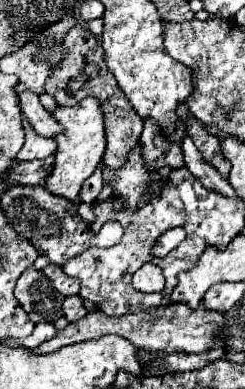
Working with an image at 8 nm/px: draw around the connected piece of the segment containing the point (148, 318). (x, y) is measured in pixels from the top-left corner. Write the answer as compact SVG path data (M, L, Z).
M170 304L166 308L158 306L158 308L150 308L150 310L138 310L134 314L124 314L124 316L104 316L100 312L90 312L88 316L84 316L78 322L70 322L64 330L58 330L54 338L46 340L44 344L40 344L38 348L34 348L34 354L48 354L48 352L56 352L58 348L66 346L66 344L76 344L82 340L90 340L90 338L100 338L106 334L118 334L126 340L130 340L136 348L144 348L148 352L204 352L208 350L214 342L214 330L224 324L224 316L220 312L208 310L204 304L200 304L200 308L192 310L188 308L188 304Z

